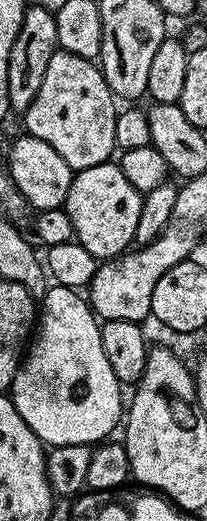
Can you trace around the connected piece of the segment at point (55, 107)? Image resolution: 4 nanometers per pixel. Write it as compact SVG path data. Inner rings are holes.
M60 48L53 52L49 65L45 68L45 80L37 91L37 96L33 96L33 104L29 104L29 108L21 115L21 122L27 125L26 133L33 135L37 140L45 140L45 144L49 144L49 148L55 149L57 156L61 156L61 160L69 164L72 172L78 172L108 161L116 153L113 136L117 113L115 104L117 98L106 83L102 69L92 59L82 58Z

